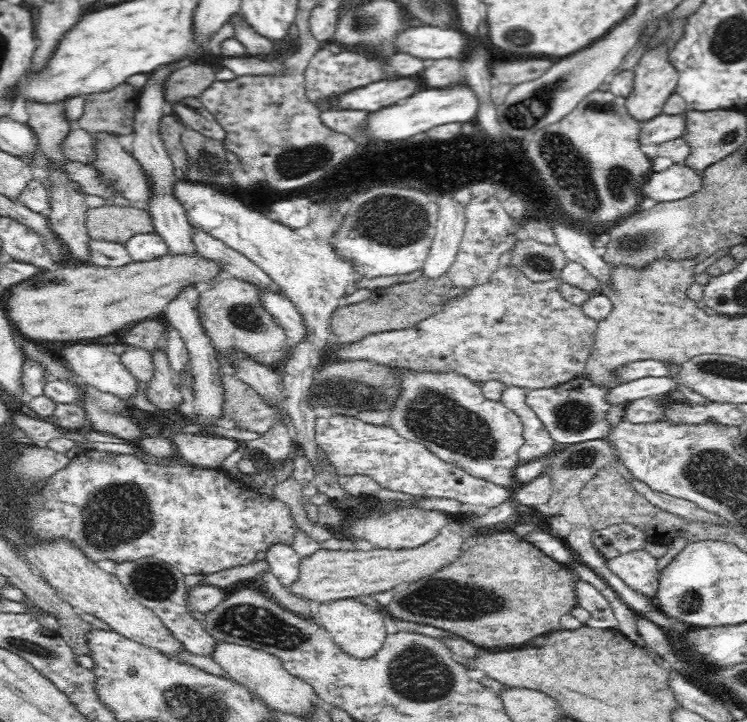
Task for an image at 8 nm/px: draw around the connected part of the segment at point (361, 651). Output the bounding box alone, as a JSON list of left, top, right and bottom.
[317,597,388,658]

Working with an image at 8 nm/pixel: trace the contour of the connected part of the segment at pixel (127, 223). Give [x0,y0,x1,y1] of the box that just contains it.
[86,204,156,245]

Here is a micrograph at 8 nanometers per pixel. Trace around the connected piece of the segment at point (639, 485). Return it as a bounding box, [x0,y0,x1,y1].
[629,476,727,524]

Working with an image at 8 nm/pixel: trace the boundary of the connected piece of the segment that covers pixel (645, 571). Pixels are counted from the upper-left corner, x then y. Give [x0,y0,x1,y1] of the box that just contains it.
[607,550,661,601]

